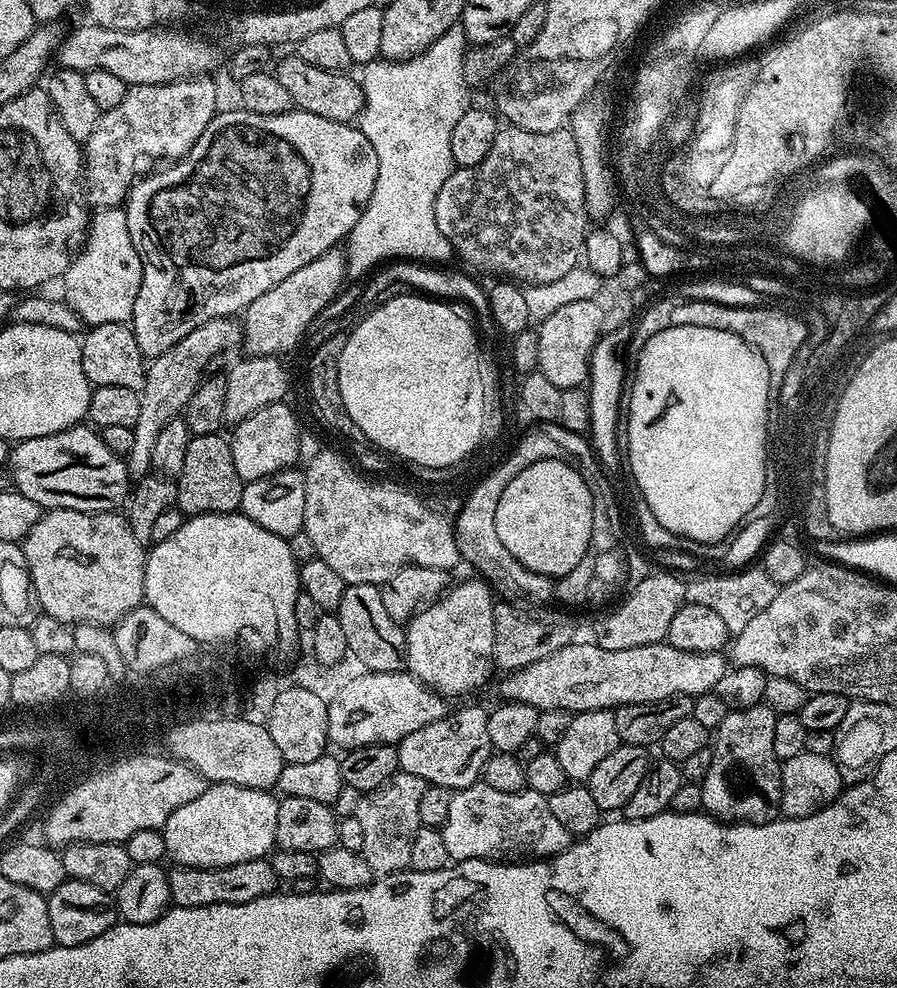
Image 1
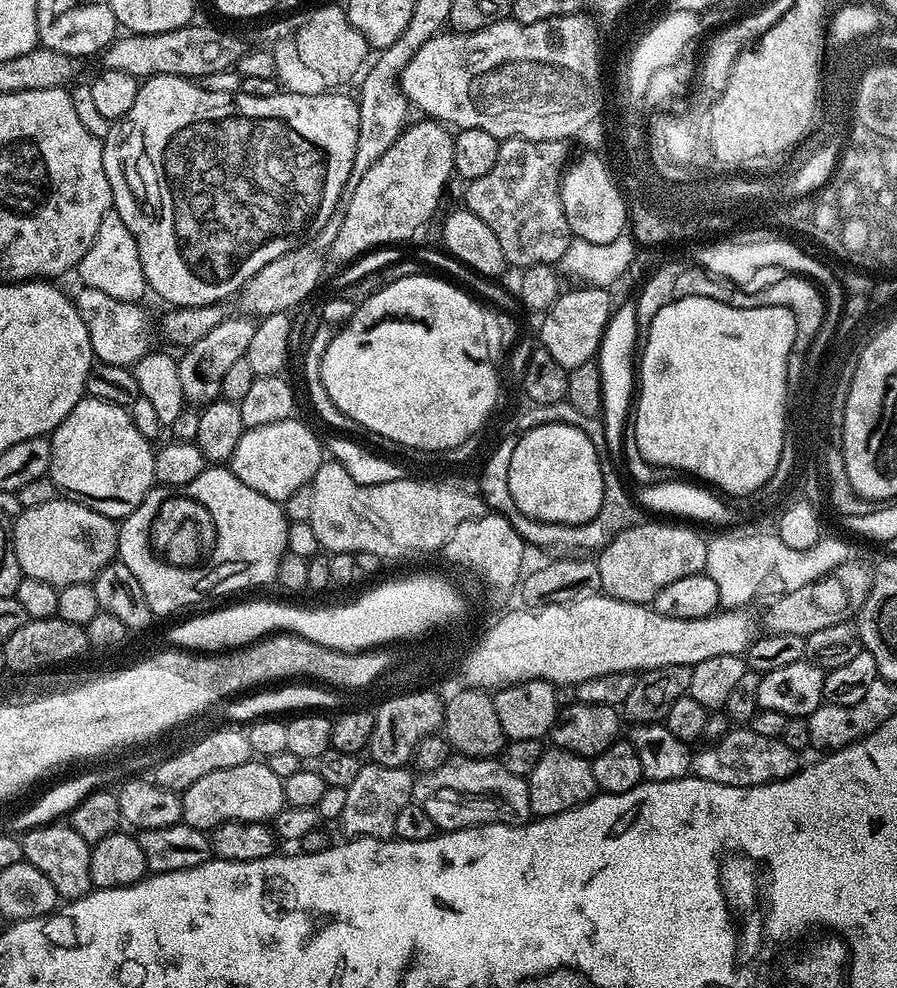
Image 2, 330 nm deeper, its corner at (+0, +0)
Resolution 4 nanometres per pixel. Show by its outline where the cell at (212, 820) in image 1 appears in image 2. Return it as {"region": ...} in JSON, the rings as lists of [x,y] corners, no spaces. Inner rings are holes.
{"region":[[[253,758],[242,766],[214,770],[214,774],[198,778],[194,786],[182,793],[182,820],[195,828],[211,830],[227,820],[268,822],[285,806],[284,781],[278,778],[278,774],[274,774],[274,770],[270,770],[268,763]]]}

